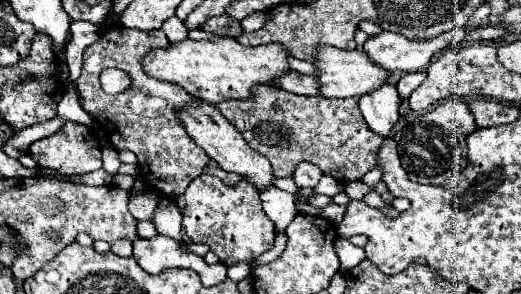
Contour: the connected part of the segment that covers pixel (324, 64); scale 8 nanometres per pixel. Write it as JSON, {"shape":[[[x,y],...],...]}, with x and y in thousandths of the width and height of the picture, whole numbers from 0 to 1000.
{"shape":[[[616,160],[605,221],[612,235],[608,276],[616,282],[620,330],[647,330],[647,337],[681,330],[681,323],[693,330],[693,323],[712,316],[712,310],[727,303],[731,289],[739,289],[747,276],[747,262],[750,262],[750,241],[743,241],[731,221],[724,221],[720,207],[712,207],[708,187],[701,187],[689,167],[651,173],[643,160]]]}

